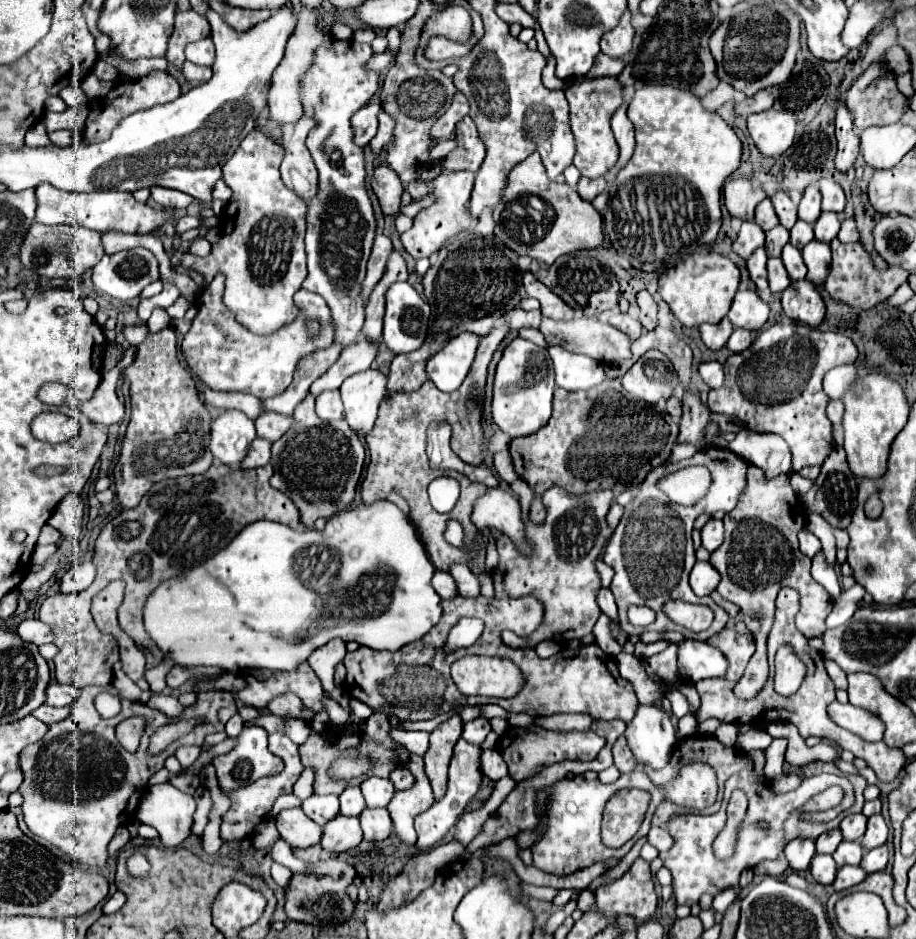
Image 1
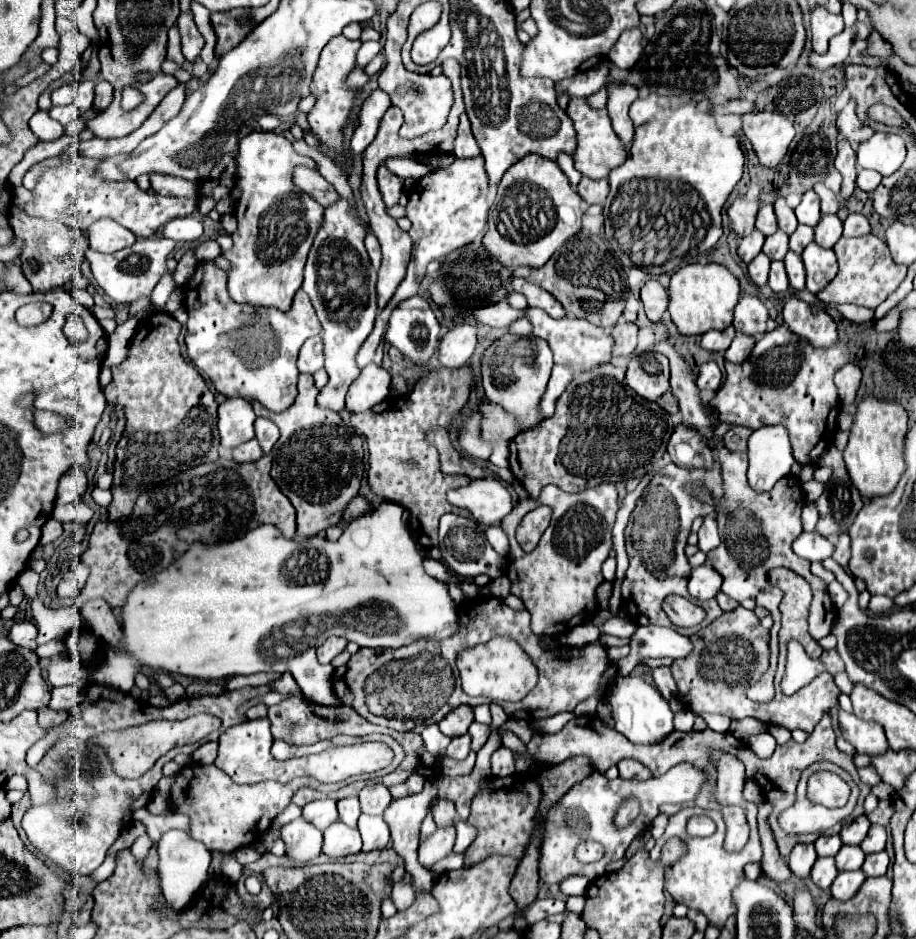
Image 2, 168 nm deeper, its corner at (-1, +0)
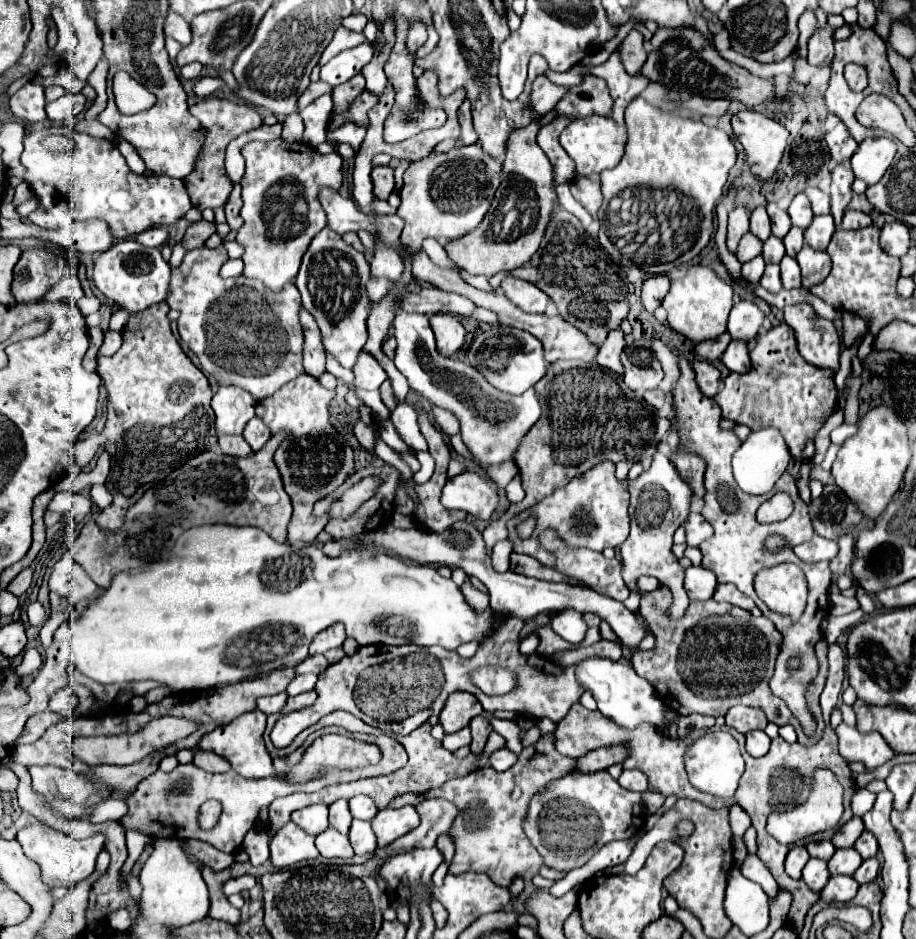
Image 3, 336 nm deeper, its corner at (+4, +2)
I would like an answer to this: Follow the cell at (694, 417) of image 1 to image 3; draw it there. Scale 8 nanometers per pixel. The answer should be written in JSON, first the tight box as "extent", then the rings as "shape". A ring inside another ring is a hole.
{"extent":[670,448,706,496],"shape":[[[682,448],[676,450],[670,456],[670,462],[676,464],[676,470],[680,472],[682,480],[686,480],[696,496],[704,496],[704,470],[706,470],[706,462],[700,460],[698,454],[690,454],[684,452]]]}

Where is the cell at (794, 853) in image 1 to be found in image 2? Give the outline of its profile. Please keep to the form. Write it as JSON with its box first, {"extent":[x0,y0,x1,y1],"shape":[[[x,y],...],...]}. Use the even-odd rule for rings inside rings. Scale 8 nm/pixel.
{"extent":[787,844,817,878],"shape":[[[797,844],[791,850],[791,854],[787,858],[787,864],[789,864],[789,868],[791,868],[791,872],[795,876],[807,878],[811,868],[813,868],[813,864],[815,864],[815,860],[817,860],[817,854],[815,854],[813,844]]]}

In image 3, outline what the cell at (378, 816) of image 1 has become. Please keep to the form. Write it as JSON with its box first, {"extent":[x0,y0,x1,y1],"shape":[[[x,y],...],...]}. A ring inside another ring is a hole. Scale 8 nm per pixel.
{"extent":[350,820,376,856],"shape":[[[354,820],[350,828],[350,844],[358,856],[374,854],[376,850],[376,836],[372,832],[370,822],[366,820]]]}

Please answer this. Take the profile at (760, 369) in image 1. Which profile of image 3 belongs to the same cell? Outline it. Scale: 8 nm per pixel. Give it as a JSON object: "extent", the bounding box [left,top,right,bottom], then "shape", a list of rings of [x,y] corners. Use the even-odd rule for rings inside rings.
{"extent":[714,324,838,458],"shape":[[[778,324],[760,334],[750,350],[752,368],[744,374],[728,374],[722,392],[714,396],[722,408],[722,418],[736,424],[746,424],[750,430],[774,426],[782,432],[788,450],[794,458],[802,458],[810,440],[814,440],[820,426],[834,412],[838,404],[838,392],[832,372],[808,364],[796,348],[792,328]]]}

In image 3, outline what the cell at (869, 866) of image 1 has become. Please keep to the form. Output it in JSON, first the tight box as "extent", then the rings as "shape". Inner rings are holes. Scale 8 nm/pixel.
{"extent":[854,858,880,884],"shape":[[[868,858],[860,864],[860,868],[854,872],[854,880],[858,884],[866,884],[866,882],[874,882],[876,876],[878,876],[878,868],[880,868],[880,862],[876,858]]]}

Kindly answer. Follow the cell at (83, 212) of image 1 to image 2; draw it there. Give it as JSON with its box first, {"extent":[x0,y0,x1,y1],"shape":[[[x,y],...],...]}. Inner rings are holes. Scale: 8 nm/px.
{"extent":[25,142,197,238],"shape":[[[73,142],[69,148],[71,158],[65,160],[59,166],[47,168],[37,178],[37,184],[33,188],[35,200],[25,206],[25,212],[29,216],[45,218],[45,220],[61,220],[69,222],[73,228],[87,230],[95,220],[99,218],[113,218],[121,226],[129,228],[137,238],[149,238],[157,234],[165,222],[181,216],[189,216],[197,206],[195,198],[177,198],[177,196],[161,196],[155,192],[145,192],[137,186],[133,180],[103,180],[95,174],[95,168],[101,160],[81,156],[77,150],[77,142]]]}

